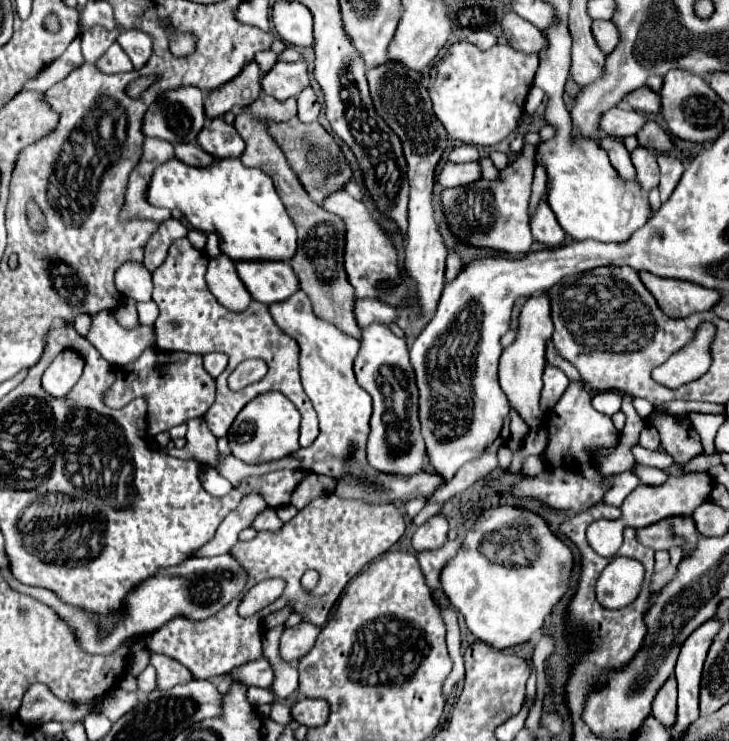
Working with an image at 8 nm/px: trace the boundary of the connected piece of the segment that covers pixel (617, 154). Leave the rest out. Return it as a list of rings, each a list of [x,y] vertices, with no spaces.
[[[600,139],[600,145],[604,145],[604,149],[608,151],[610,163],[618,171],[618,175],[622,179],[626,179],[626,181],[636,181],[636,169],[632,165],[630,153],[622,145],[622,141],[616,141],[616,139]]]

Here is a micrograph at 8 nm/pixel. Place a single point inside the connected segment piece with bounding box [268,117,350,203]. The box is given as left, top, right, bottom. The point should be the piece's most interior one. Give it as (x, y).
(311, 152)

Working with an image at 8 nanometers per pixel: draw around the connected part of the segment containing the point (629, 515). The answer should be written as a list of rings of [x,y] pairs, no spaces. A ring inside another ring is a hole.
[[[682,473],[682,475],[670,475],[664,485],[644,485],[640,483],[622,503],[622,521],[628,527],[642,528],[660,521],[670,515],[692,515],[692,509],[700,505],[700,501],[706,501],[712,491],[712,477],[708,473]]]

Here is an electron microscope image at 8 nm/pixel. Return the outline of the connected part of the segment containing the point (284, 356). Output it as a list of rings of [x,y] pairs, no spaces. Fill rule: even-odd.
[[[178,239],[168,249],[166,261],[154,271],[154,301],[160,307],[160,315],[154,324],[156,347],[160,351],[184,351],[205,355],[210,352],[226,353],[230,357],[230,365],[218,377],[216,387],[216,401],[204,415],[211,432],[217,437],[224,437],[228,433],[242,405],[252,401],[256,395],[264,391],[282,391],[300,411],[302,417],[300,424],[299,443],[301,447],[310,446],[318,437],[319,422],[316,411],[310,399],[306,397],[300,375],[298,375],[298,345],[292,341],[284,331],[278,329],[270,311],[264,303],[252,301],[250,307],[242,313],[232,313],[224,309],[216,297],[212,297],[206,283],[206,269],[208,269],[208,255],[198,251],[190,245],[188,239]],[[250,357],[262,357],[268,365],[268,373],[258,383],[252,383],[240,391],[228,389],[228,375],[234,367]]]

